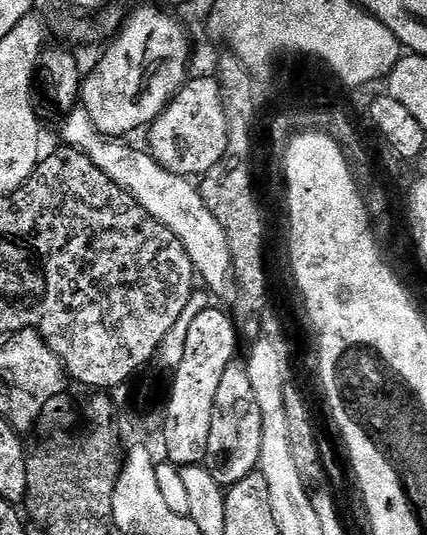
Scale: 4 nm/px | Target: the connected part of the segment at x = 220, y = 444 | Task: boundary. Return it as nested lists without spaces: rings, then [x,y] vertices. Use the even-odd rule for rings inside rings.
[[[231,363],[219,381],[215,406],[211,406],[211,438],[207,438],[207,454],[203,463],[215,482],[227,490],[235,482],[241,482],[247,474],[258,471],[262,446],[263,414],[259,410],[255,390],[251,387],[251,374],[244,363]]]

